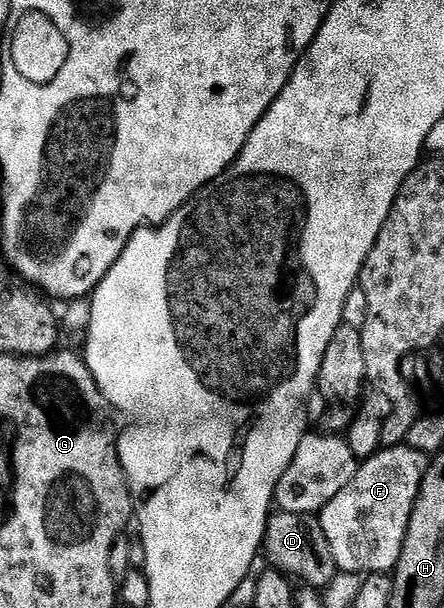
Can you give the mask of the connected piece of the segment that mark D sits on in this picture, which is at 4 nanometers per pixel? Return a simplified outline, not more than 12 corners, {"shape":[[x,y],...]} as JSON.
{"shape":[[275,510],[269,566],[315,589],[339,572],[321,518]]}

